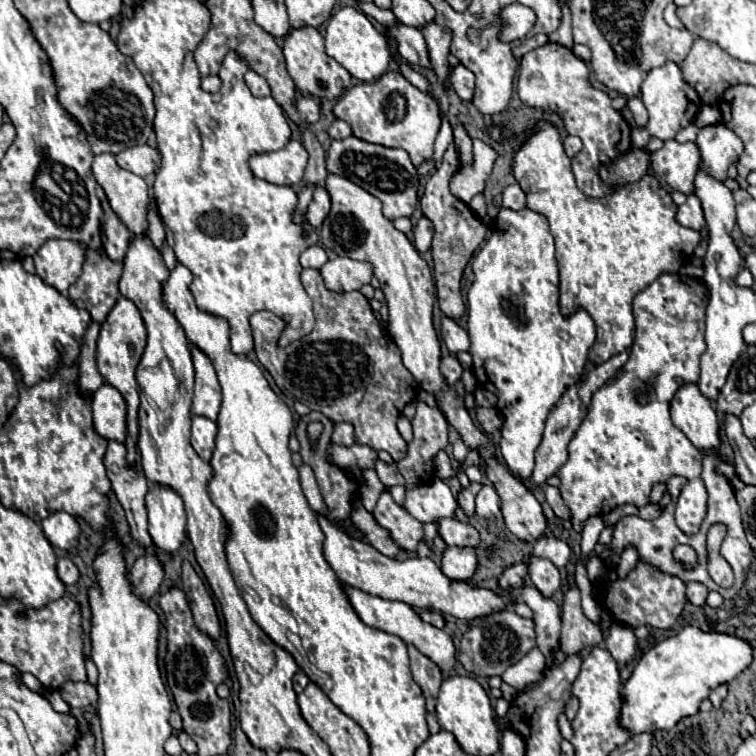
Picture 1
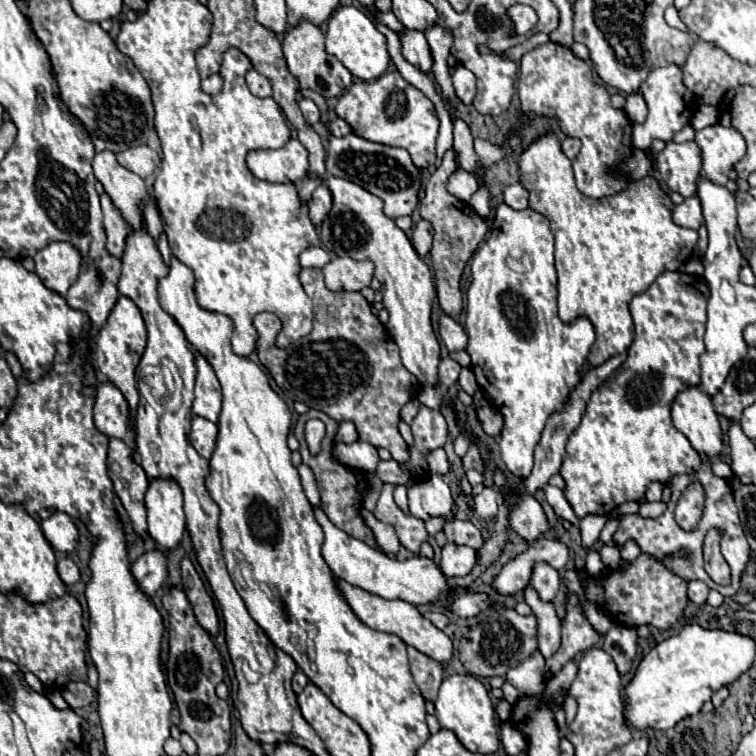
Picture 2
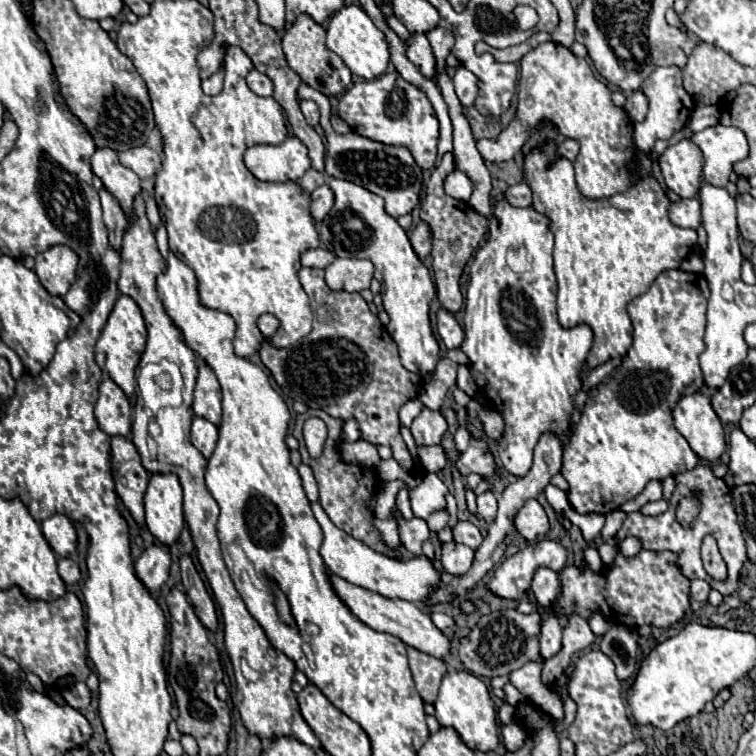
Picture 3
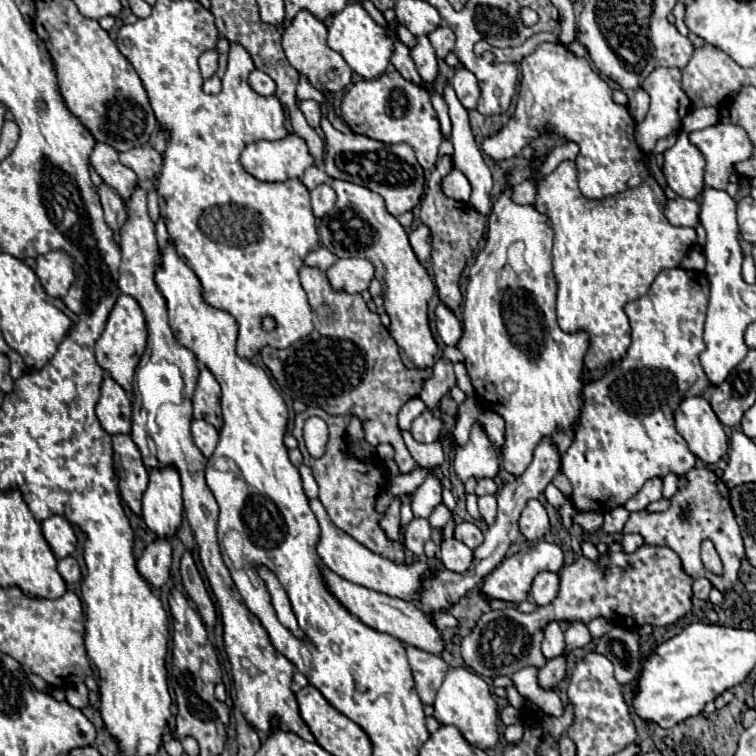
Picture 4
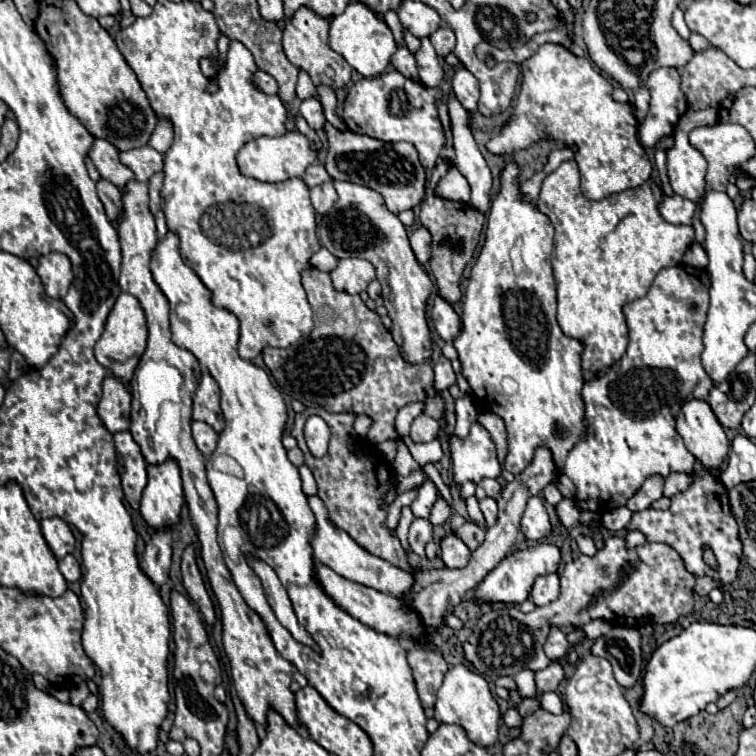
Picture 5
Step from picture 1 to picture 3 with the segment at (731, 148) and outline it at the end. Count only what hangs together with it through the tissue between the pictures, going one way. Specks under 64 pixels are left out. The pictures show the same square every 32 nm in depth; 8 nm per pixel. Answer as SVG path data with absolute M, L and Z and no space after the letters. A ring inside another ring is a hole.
M710 126L692 136L704 154L704 180L716 186L726 186L732 166L748 156L746 136L734 126Z

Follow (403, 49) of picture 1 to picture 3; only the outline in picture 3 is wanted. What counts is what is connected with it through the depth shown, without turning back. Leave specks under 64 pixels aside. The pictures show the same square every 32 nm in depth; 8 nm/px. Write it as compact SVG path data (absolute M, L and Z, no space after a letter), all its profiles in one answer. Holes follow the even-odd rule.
M410 34L408 40L404 40L404 48L406 48L406 56L408 60L428 78L434 76L434 66L436 66L436 60L432 56L432 48L426 40L424 34Z

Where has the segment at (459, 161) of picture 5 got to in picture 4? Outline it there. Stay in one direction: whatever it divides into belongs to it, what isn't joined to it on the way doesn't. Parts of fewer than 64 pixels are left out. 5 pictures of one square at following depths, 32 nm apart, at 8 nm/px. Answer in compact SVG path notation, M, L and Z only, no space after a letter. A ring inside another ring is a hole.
M444 82L442 86L442 96L450 108L450 120L452 120L452 144L454 144L454 168L458 168L472 184L472 198L470 198L470 206L474 206L480 214L488 216L490 210L492 210L492 202L490 202L490 190L492 190L492 176L490 176L490 170L480 154L480 148L474 140L474 134L470 130L470 124L468 124L468 112L466 108L460 104L460 100L456 98L456 92L452 88L450 82Z

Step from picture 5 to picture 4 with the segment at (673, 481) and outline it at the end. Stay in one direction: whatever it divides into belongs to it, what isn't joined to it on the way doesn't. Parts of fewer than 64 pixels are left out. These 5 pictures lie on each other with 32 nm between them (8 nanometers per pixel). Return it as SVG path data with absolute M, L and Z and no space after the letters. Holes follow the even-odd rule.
M676 474L666 476L664 478L664 498L670 498L678 490L678 486L682 486L682 484L684 484L682 476L676 476Z

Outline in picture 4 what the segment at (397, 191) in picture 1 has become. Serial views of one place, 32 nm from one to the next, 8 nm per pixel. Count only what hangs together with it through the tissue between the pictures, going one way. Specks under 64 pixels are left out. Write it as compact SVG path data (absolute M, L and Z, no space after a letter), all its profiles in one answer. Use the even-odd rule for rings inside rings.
M304 76L298 84L298 98L300 100L312 98L322 106L322 124L320 126L326 134L324 170L330 178L348 180L348 182L360 184L360 186L380 194L386 200L386 210L392 216L410 212L420 202L422 190L424 190L424 172L422 172L420 164L416 162L416 156L414 156L412 148L408 148L408 144L384 144L384 142L372 140L368 136L354 134L354 132L348 132L348 134L336 132L326 116L326 108L328 108L326 98L316 88L312 88L312 84L308 84L308 80Z

